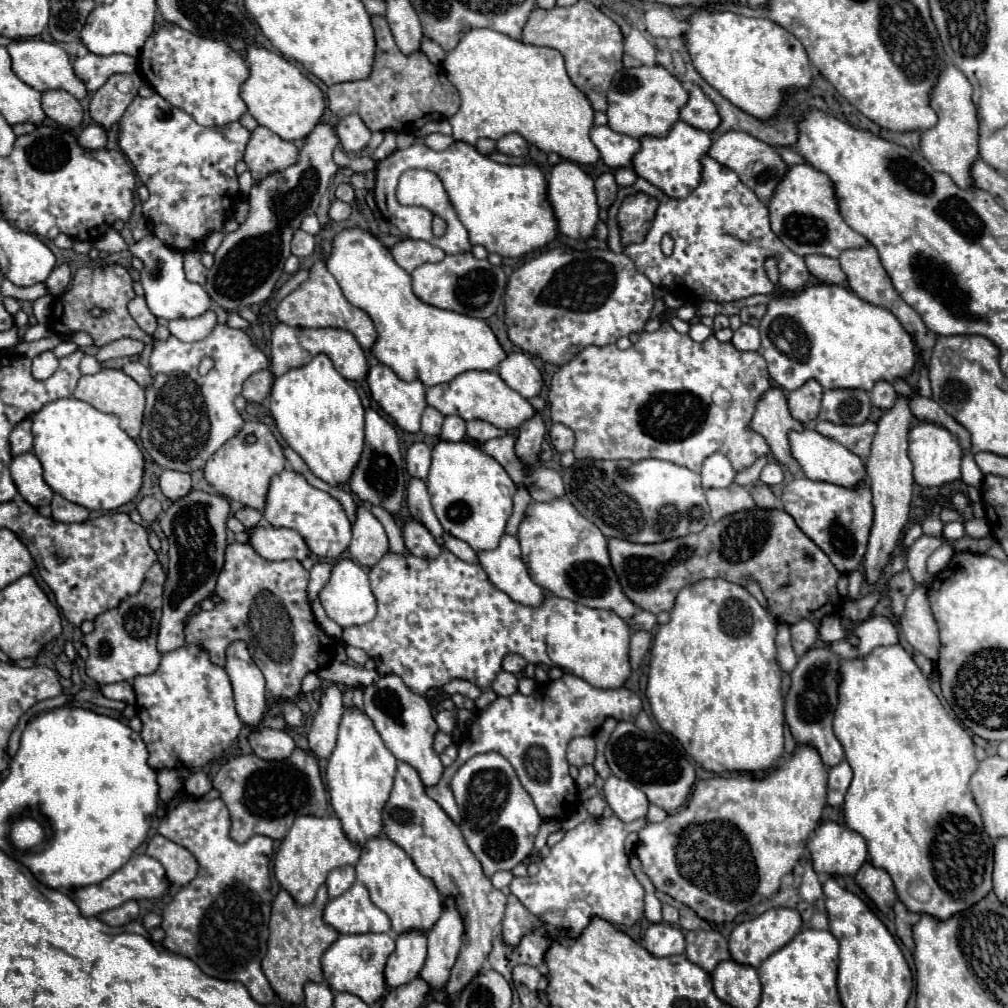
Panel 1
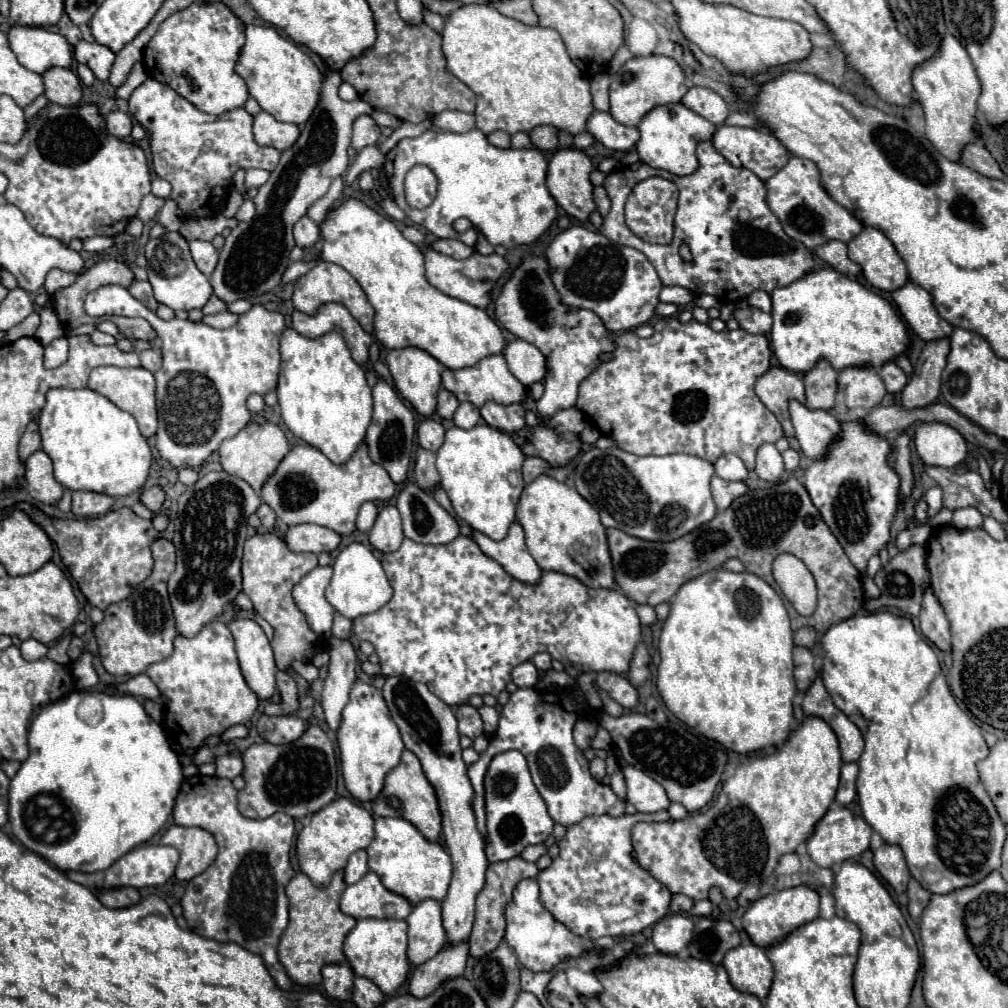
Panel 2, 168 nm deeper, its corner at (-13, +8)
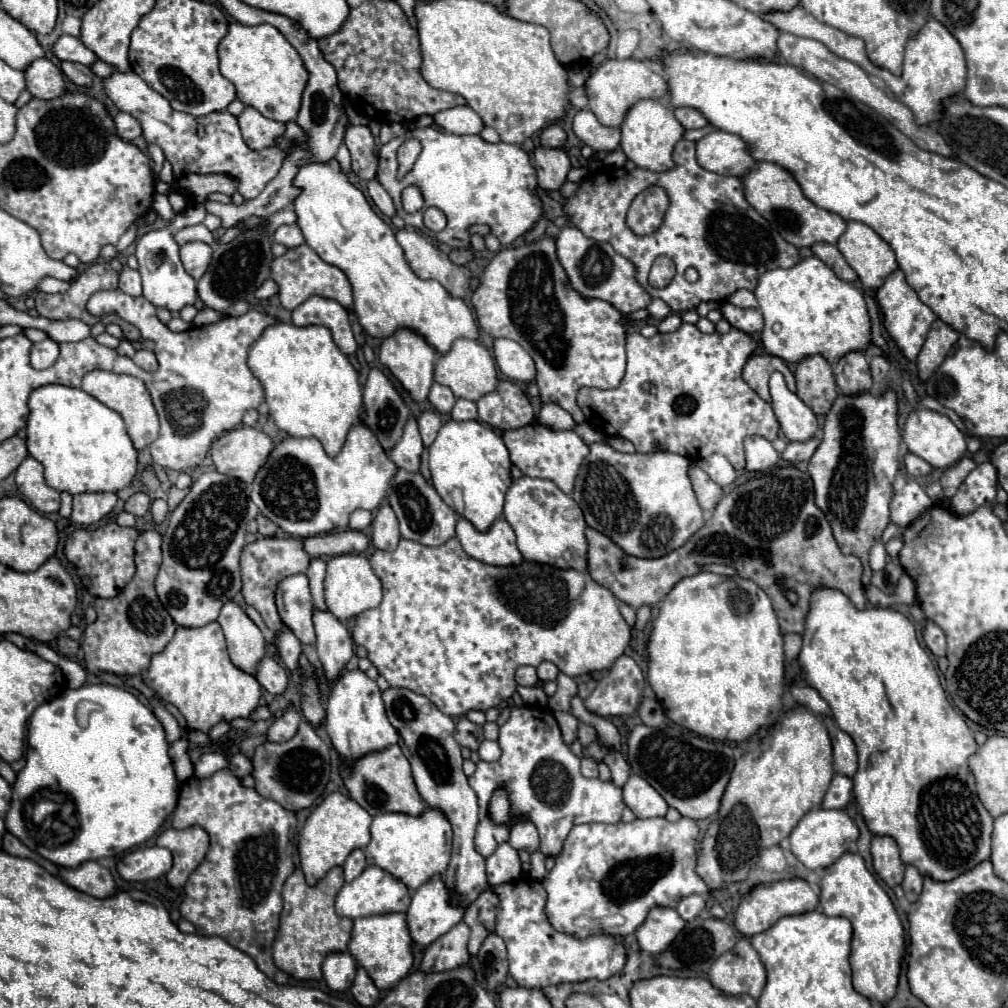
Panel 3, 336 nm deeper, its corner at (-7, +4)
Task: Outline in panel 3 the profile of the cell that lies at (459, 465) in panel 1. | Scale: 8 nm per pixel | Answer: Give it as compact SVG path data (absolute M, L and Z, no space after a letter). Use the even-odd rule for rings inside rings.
M476 420L442 424L436 440L430 444L430 474L436 492L460 516L470 520L478 530L486 530L496 518L502 516L504 494L512 484L508 450L498 434Z

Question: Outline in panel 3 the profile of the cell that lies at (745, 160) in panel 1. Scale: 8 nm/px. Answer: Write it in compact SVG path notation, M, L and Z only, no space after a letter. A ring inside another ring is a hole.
M714 130L696 142L696 160L710 172L738 178L756 164L750 152L746 152L744 140L722 130Z

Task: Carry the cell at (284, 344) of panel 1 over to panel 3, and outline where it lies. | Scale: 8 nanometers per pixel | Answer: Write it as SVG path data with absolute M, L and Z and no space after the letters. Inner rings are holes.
M310 296L292 312L292 322L298 326L318 324L332 330L336 346L346 354L356 352L356 340L348 322L348 312L342 304L322 296Z

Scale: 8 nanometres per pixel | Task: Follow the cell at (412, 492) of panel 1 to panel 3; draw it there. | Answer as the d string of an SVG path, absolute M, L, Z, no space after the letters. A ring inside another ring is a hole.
M414 416L408 418L404 424L404 432L400 440L388 450L388 458L398 466L408 472L418 472L420 468L420 454L424 450L420 432L418 432L418 422Z

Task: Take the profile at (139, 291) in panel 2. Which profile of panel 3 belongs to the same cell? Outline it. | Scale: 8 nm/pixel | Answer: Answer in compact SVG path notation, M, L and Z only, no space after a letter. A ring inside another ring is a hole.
M124 264L122 272L120 272L120 286L122 292L130 294L130 296L140 296L142 294L142 284L140 284L140 274L136 270L132 270L128 264Z

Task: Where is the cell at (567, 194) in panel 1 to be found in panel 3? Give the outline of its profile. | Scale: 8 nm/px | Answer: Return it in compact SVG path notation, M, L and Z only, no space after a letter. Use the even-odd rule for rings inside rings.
M534 138L534 168L538 174L538 186L544 190L558 190L566 182L566 174L570 170L570 160L560 148L546 148L540 144L540 138Z

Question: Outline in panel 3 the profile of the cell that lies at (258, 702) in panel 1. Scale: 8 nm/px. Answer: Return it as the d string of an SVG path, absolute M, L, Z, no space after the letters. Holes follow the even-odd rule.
M232 600L222 606L218 624L226 636L230 660L244 672L254 674L254 664L266 654L266 640L260 628L248 618L244 608Z

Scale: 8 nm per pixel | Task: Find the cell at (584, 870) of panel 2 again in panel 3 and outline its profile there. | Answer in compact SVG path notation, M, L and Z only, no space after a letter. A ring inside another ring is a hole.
M648 818L634 822L616 822L616 824L580 824L574 826L564 842L562 854L556 858L556 866L542 880L542 886L548 892L546 914L550 924L558 932L574 934L586 938L592 934L614 934L628 936L646 920L648 912L658 906L676 908L684 896L690 894L708 894L708 886L696 874L696 852L700 844L700 830L696 820L682 818L678 822L668 822L666 818ZM608 876L608 900L602 880Z

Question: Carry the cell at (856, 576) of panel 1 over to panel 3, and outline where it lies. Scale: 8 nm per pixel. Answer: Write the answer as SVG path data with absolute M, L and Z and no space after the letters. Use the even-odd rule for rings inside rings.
M876 540L870 550L870 566L872 570L882 570L886 566L886 550L884 550L882 540Z

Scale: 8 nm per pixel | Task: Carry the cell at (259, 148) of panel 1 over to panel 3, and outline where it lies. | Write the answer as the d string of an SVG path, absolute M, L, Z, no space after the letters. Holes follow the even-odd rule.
M252 106L244 108L244 112L238 116L238 124L240 124L240 130L242 130L246 144L252 150L262 150L262 148L276 144L276 138L282 136L282 132L286 130L286 126L282 122L276 122L276 120L262 116Z

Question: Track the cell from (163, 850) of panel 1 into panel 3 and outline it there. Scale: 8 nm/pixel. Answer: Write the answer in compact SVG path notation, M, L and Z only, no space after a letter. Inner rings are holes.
M166 828L158 840L158 846L164 846L174 856L174 866L168 872L168 884L172 888L182 888L190 876L190 872L202 862L202 858L208 852L208 834L200 828Z

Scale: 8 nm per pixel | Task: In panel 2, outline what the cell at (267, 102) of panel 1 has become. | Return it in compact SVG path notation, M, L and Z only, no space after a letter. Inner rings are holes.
M248 26L246 44L240 52L236 72L246 80L250 96L280 122L306 124L318 106L322 92L322 74L312 58L302 52L290 38L282 36L272 26Z

